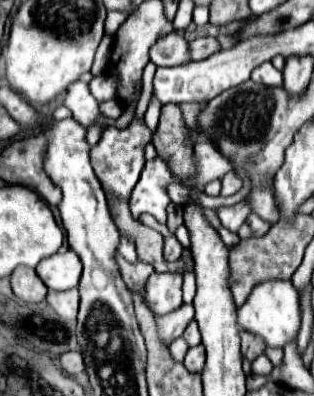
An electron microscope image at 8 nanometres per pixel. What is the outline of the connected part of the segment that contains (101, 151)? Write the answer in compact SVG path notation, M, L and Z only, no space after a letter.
M132 120L132 124L124 130L110 130L110 134L102 134L100 142L90 150L90 160L94 166L94 172L102 184L102 188L108 192L110 196L110 212L112 212L112 202L114 200L122 200L122 202L130 202L130 194L140 178L142 166L144 166L144 144L148 144L152 138L150 130L144 126L144 122Z

